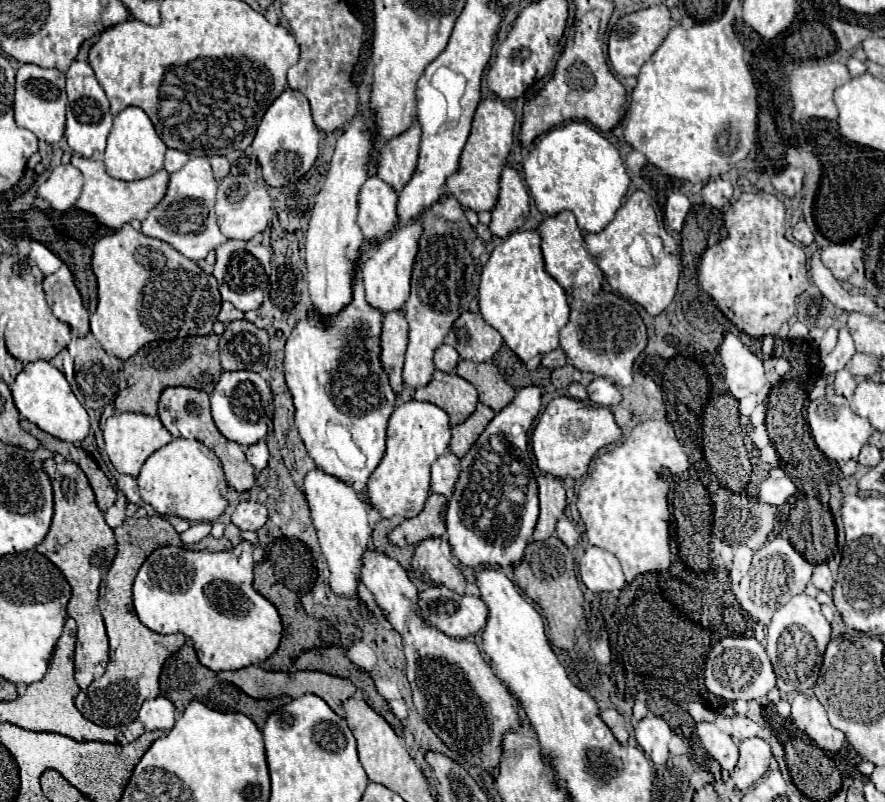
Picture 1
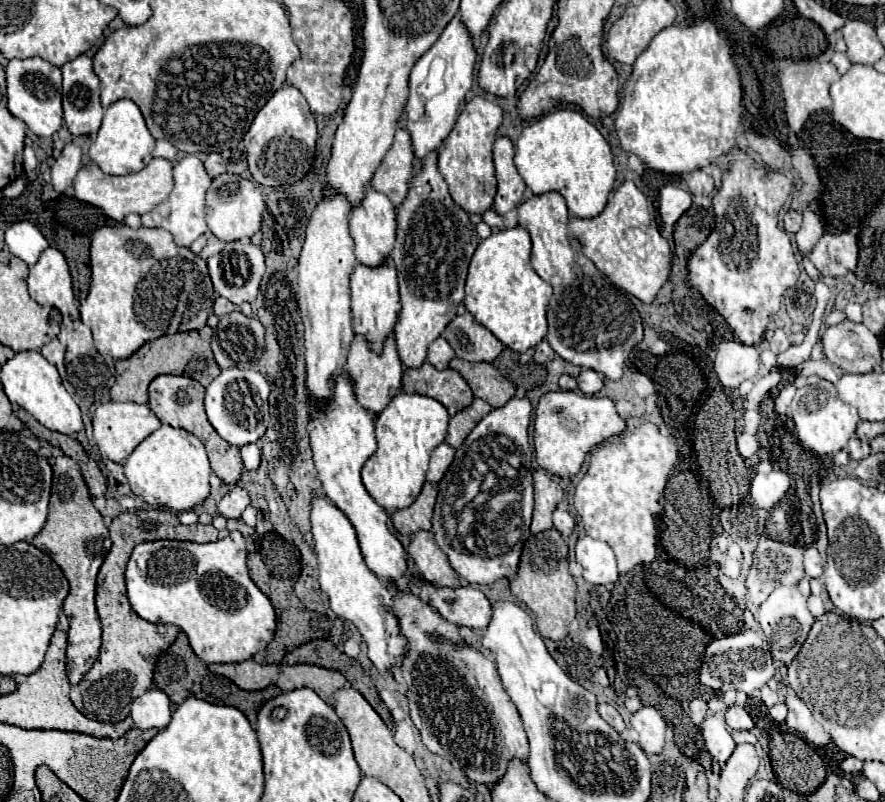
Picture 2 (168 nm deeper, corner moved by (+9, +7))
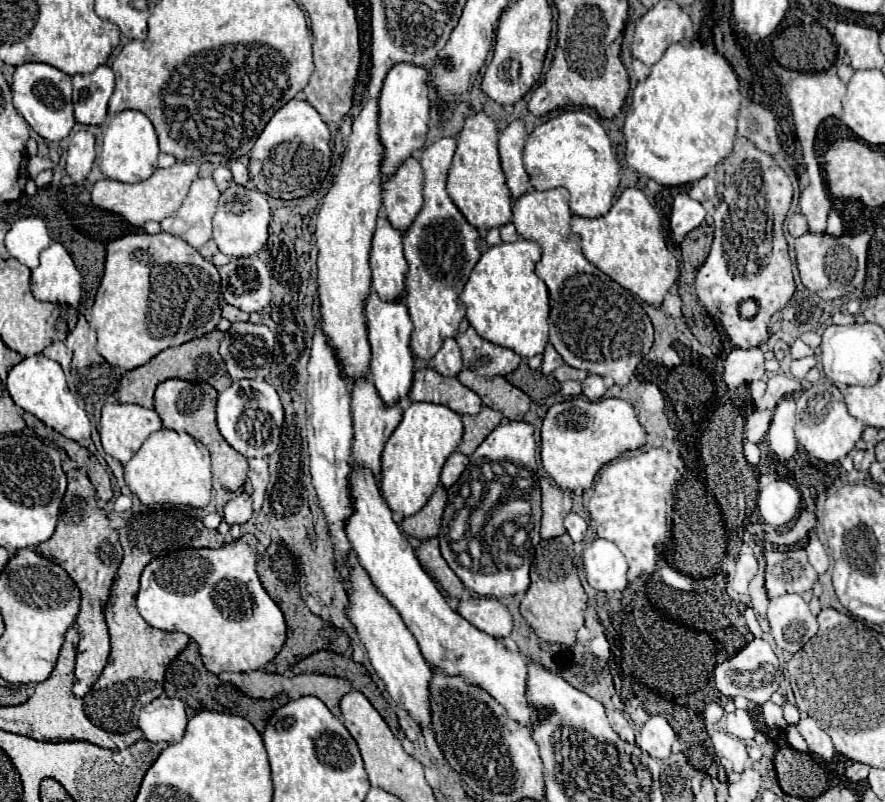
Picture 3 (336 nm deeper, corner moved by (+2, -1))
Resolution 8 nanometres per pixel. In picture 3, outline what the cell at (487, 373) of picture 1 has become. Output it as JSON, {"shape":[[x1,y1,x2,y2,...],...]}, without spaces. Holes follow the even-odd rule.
{"shape":[[462,369,458,373,458,381,472,389,484,401,484,405,504,413,504,417,510,421,524,417,526,411,530,409,530,397,518,387,510,385,504,377,484,379,468,369]]}

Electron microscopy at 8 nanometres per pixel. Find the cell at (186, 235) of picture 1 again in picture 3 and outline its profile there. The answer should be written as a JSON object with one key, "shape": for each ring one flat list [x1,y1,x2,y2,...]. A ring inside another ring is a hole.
{"shape":[[198,177,184,205,172,215,160,221,162,231,172,233,188,241,194,249,200,249,212,239,212,217,218,205,220,191,212,177]]}

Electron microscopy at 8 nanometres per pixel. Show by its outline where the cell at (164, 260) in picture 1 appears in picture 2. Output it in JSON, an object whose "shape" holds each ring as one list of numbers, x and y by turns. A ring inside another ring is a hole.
{"shape":[[129,225,99,227,91,235,91,271,91,287,81,305,81,321,93,331,97,351,113,359,127,359,141,345,161,335,201,329,207,325,207,317,213,311,215,291,207,273,207,263,187,247,177,247,171,233,165,229,131,229]]}

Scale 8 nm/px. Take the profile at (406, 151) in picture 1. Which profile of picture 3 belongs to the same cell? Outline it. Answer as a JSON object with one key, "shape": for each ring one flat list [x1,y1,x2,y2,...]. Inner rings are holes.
{"shape":[[416,157,406,159,398,167,396,175,384,183,382,205,388,221,400,233,404,233,412,225,414,217,424,205,422,183,424,183,424,171]]}

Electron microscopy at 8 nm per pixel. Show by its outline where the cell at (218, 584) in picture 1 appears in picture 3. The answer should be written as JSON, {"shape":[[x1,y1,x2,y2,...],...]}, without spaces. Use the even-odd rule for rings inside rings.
{"shape":[[246,535,234,539,220,549,180,549,170,553,168,557,154,559,142,573,140,593,136,597,136,605,144,621,162,631,182,631,190,639,194,639,200,647,200,655,204,667,218,675,222,671,256,671,264,669,268,661,272,661,284,641,286,641,286,623,280,607,268,597,258,575,256,575,256,553,258,539,254,535]]}

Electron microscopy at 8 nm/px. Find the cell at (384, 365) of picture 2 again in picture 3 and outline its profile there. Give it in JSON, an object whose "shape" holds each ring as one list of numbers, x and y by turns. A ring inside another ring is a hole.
{"shape":[[368,377,356,379,356,383,352,385,352,423,354,423,354,445,352,445,352,459,360,465,372,471,376,483,380,483,380,455,382,449,386,445,386,441,390,439,390,435,394,433,394,429,398,427,402,419,402,405,394,403,392,407,384,405,384,401,380,399,376,387,372,385,372,381]]}

